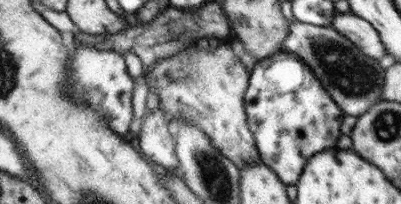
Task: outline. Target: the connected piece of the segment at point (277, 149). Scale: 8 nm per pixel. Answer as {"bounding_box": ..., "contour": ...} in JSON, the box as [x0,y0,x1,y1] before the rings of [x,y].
{"bounding_box":[244,51,345,186],"contour":[[[279,51],[258,61],[249,73],[244,100],[249,129],[254,135],[260,158],[286,186],[296,185],[311,156],[337,146],[337,139],[342,134],[339,127],[345,115],[325,91],[313,70],[292,53]]]}

